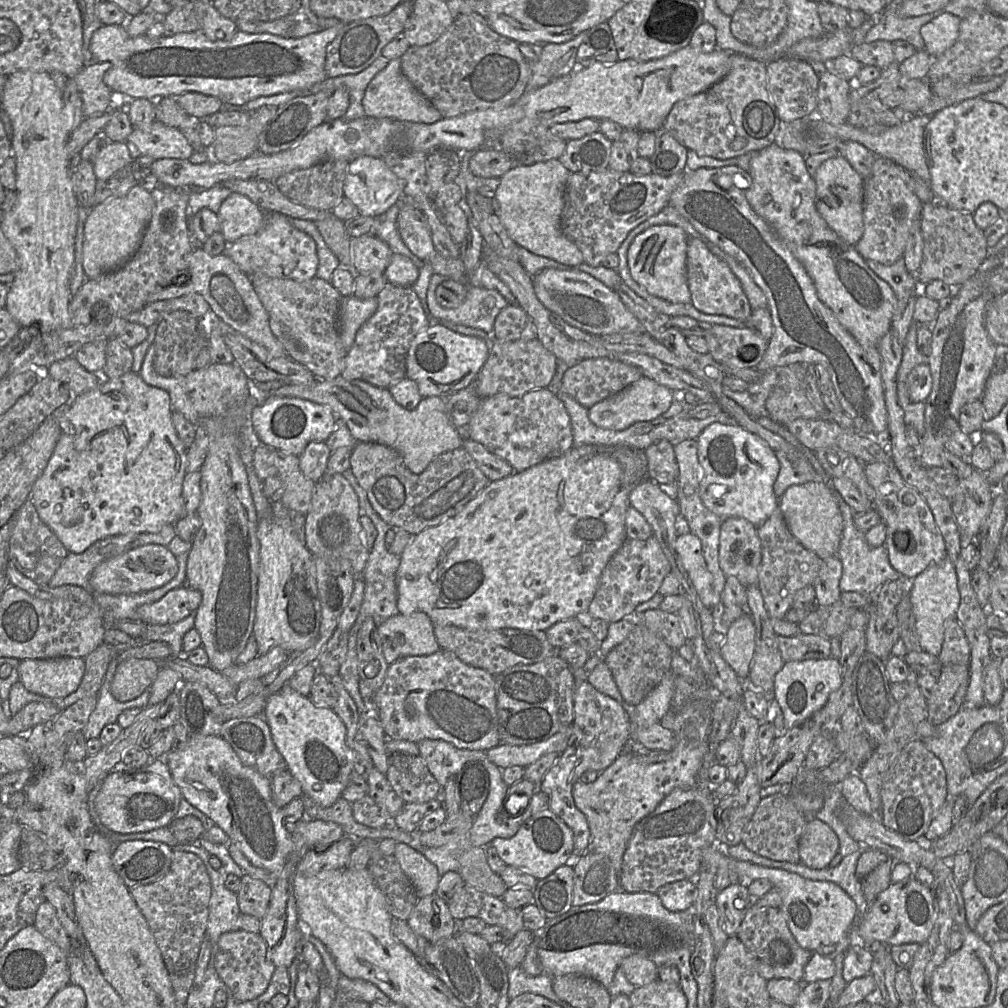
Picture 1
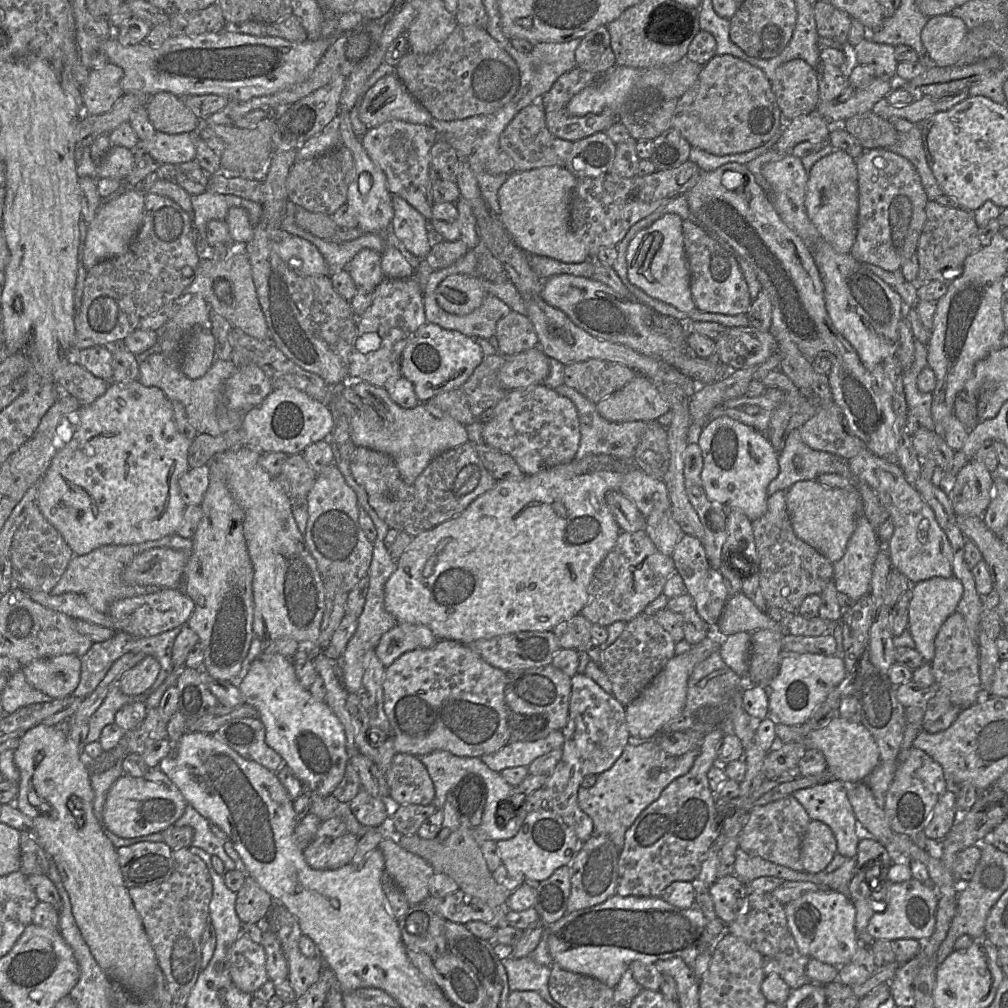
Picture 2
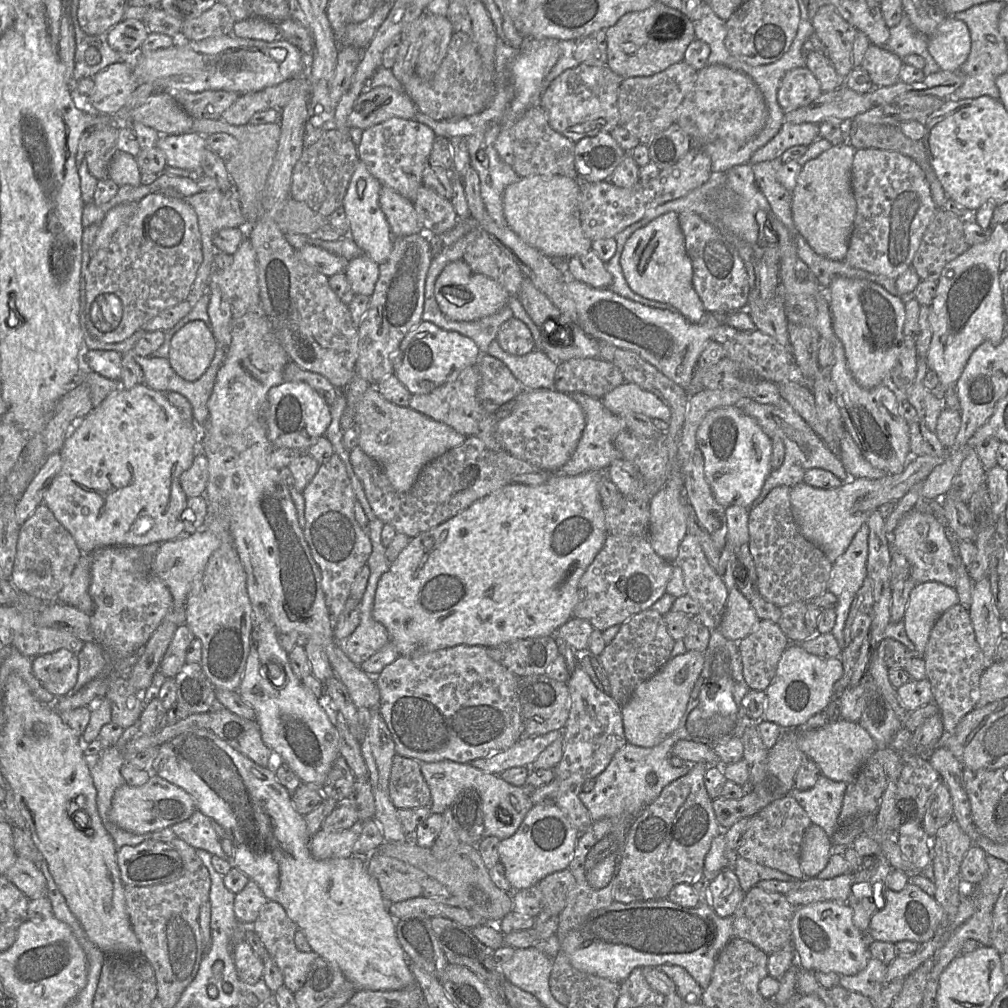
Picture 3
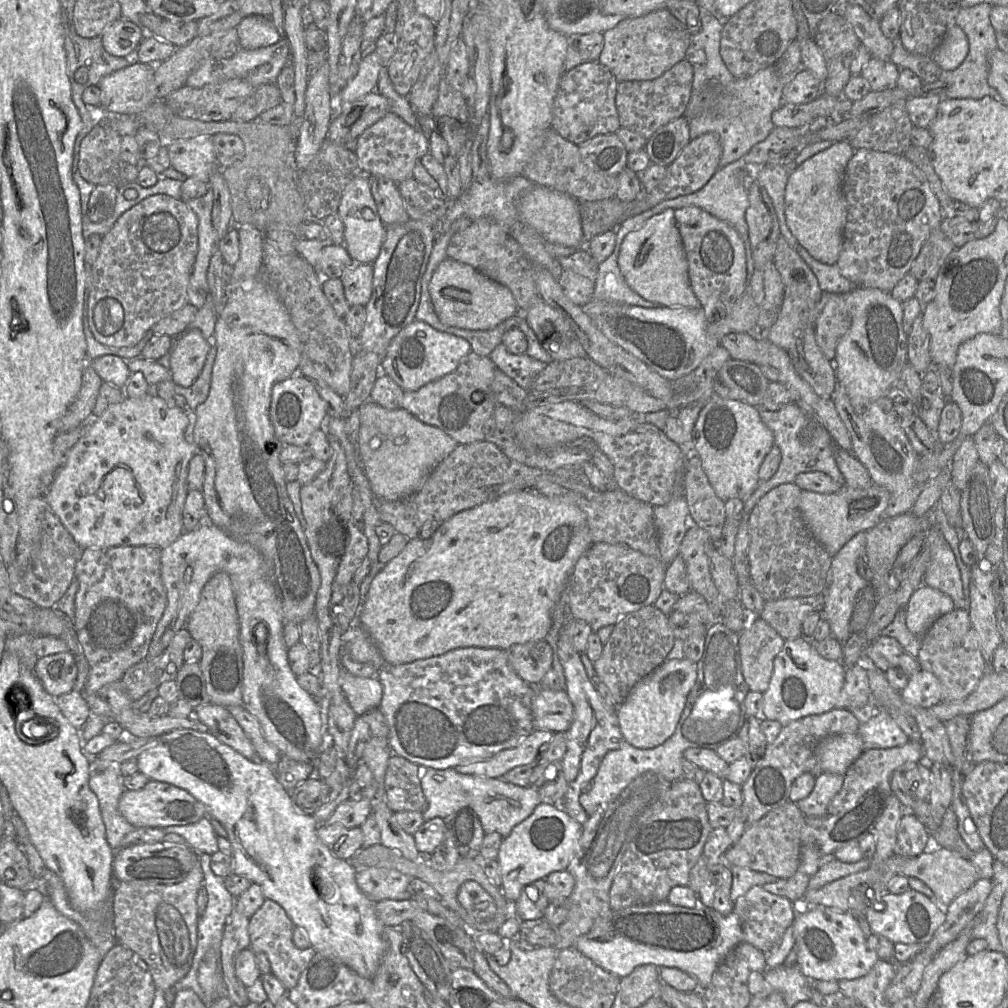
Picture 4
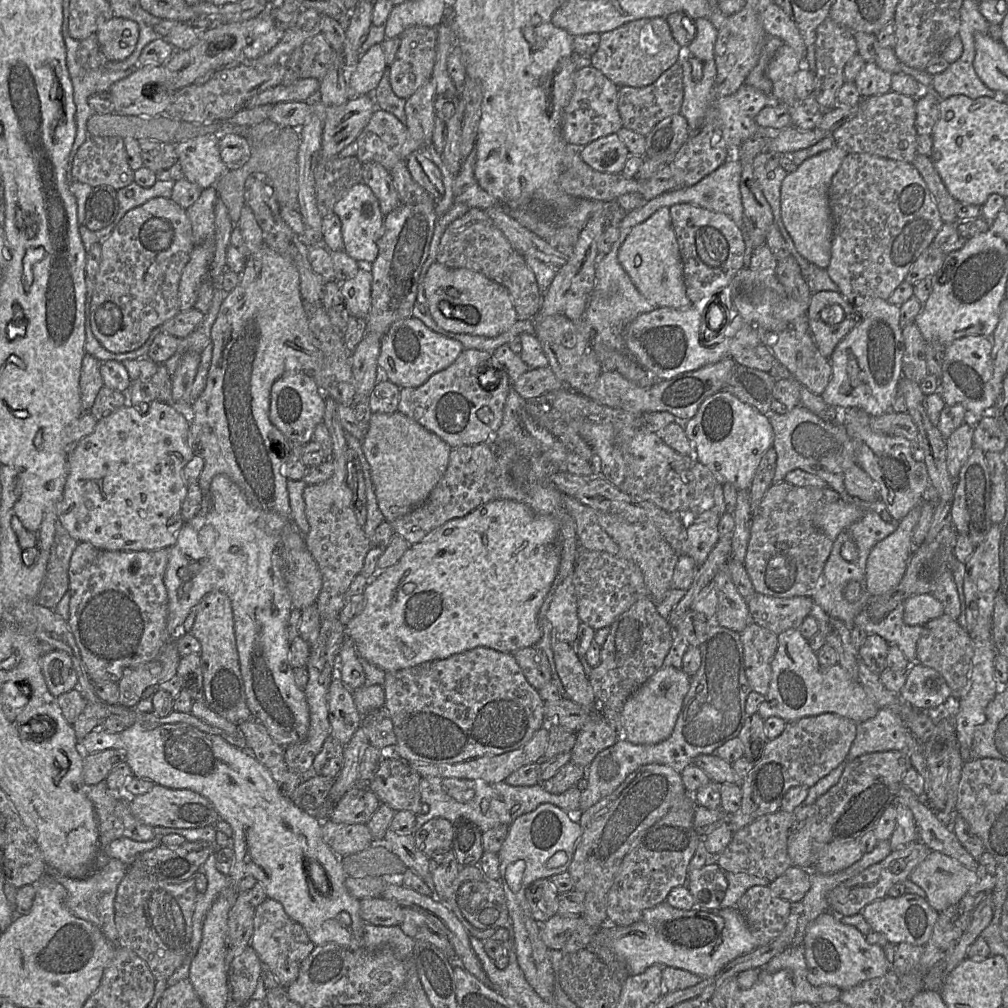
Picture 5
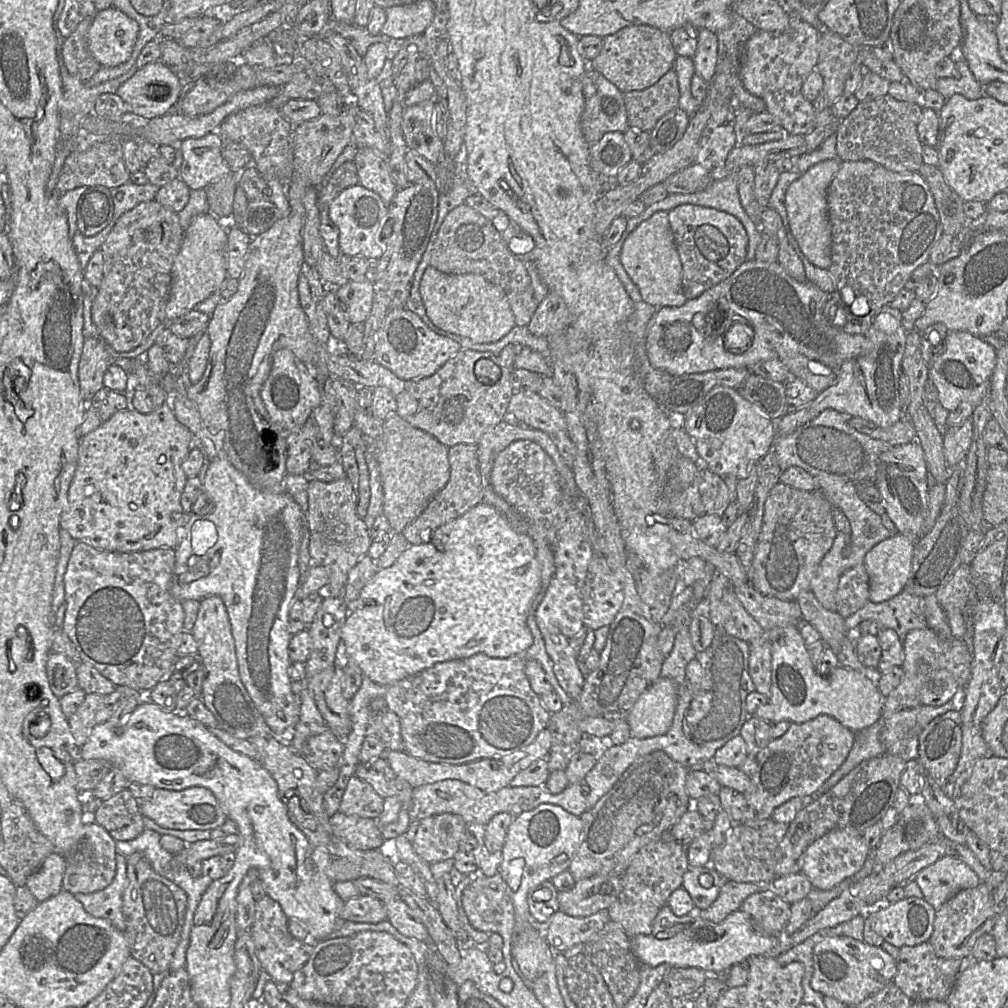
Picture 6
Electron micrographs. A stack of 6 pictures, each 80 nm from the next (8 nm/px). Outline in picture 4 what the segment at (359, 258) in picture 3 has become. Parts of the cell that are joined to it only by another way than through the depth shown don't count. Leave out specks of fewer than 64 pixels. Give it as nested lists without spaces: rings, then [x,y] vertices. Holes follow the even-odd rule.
[[[356,263],[341,278],[345,297],[350,306],[366,306],[372,296],[372,264]]]

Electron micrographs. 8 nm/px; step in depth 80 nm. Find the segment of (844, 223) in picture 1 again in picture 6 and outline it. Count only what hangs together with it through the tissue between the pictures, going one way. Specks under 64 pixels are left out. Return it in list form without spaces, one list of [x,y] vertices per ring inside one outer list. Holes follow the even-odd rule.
[[[838,158],[819,162],[789,186],[785,206],[791,232],[804,256],[816,267],[828,269],[831,263],[831,225],[827,210],[827,189],[840,168]]]

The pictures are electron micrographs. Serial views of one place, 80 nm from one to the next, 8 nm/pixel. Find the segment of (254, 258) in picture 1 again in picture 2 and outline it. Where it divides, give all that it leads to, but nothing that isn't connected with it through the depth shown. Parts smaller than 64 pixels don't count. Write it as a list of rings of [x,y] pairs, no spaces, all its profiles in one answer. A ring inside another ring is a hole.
[[[289,234],[281,239],[277,243],[277,253],[286,263],[292,258],[300,260],[300,267],[294,269],[300,275],[331,276],[324,257],[315,245],[297,235]]]

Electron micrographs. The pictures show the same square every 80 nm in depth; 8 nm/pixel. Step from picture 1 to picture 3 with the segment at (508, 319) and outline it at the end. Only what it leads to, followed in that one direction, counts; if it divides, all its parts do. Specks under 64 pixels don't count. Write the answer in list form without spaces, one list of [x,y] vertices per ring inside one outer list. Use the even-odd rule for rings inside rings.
[[[512,317],[499,328],[497,341],[511,355],[524,355],[535,350],[531,331],[521,320]]]

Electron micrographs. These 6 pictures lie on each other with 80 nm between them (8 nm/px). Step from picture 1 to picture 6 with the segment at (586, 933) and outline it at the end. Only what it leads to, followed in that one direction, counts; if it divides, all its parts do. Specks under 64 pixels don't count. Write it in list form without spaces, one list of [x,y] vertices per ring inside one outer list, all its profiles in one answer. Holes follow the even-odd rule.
[[[668,904],[664,905],[656,915],[649,934],[631,937],[632,950],[641,966],[656,967],[668,964],[672,968],[698,968],[709,975],[725,975],[731,967],[745,964],[751,957],[766,956],[778,943],[778,936],[763,935],[757,932],[750,916],[741,910],[730,913],[720,923],[701,918],[698,911],[700,910],[695,910],[685,916],[676,916]]]

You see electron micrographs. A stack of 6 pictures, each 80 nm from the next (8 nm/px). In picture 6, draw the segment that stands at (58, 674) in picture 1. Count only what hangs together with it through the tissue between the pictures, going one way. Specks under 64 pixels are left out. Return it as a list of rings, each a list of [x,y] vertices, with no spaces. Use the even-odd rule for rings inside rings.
[[[54,651],[49,653],[46,673],[50,688],[58,698],[79,687],[76,664],[63,653]]]

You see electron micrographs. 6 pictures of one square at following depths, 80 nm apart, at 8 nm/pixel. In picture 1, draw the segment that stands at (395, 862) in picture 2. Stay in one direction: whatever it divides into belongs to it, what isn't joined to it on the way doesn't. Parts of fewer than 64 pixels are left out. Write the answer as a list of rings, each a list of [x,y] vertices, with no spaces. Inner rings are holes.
[[[397,842],[393,855],[413,885],[418,899],[435,892],[440,876],[436,866],[423,854],[405,843]]]

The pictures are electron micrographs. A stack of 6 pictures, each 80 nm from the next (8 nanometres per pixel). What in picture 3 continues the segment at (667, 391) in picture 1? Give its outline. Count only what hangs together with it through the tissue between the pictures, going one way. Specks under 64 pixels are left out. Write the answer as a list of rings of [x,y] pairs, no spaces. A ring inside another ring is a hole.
[[[630,382],[617,386],[604,395],[601,401],[604,407],[615,415],[623,412],[636,412],[650,419],[661,419],[667,423],[671,418],[670,409],[655,394]]]

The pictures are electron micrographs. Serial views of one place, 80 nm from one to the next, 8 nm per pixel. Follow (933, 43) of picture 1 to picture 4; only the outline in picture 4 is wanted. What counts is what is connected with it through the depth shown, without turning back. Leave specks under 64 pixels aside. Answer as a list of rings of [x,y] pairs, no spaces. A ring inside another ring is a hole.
[[[954,25],[933,52],[932,59],[940,69],[953,70],[964,61],[968,47],[966,34],[958,25]]]

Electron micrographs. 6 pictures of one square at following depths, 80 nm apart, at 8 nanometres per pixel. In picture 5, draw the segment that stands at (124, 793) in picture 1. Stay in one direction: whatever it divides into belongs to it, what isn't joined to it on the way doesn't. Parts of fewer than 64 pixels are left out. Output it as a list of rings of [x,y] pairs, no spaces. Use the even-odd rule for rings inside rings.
[[[154,784],[146,793],[130,796],[129,808],[140,822],[151,827],[203,828],[214,826],[220,816],[211,801],[190,789],[174,789]]]

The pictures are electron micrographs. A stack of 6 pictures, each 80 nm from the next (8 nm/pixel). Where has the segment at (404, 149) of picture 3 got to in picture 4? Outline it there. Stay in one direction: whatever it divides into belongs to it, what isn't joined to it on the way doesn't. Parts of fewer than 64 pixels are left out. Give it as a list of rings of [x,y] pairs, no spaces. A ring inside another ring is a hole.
[[[389,111],[357,137],[355,154],[359,167],[366,175],[380,175],[398,184],[413,177],[416,161],[429,153],[428,137]]]

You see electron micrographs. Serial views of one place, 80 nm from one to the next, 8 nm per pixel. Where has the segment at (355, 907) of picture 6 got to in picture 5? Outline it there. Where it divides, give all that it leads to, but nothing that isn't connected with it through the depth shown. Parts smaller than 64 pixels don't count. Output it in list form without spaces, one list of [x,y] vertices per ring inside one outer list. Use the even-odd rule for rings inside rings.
[[[364,898],[360,900],[360,917],[375,926],[399,926],[403,907],[383,898]]]

